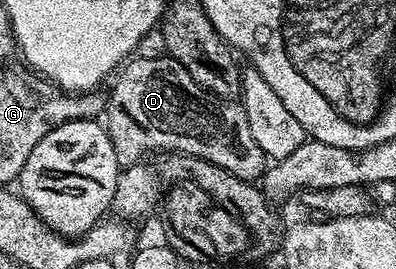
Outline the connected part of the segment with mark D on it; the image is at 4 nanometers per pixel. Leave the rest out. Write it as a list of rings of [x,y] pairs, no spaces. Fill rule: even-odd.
[[[136,56],[115,78],[112,95],[107,95],[102,111],[102,125],[114,144],[114,156],[121,167],[139,163],[143,159],[140,157],[151,150],[177,150],[183,156],[201,158],[245,180],[259,179],[265,173],[266,156],[254,144],[243,105],[205,92],[178,60]]]

